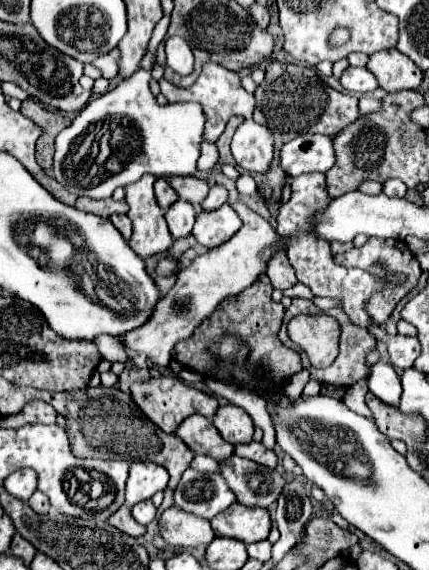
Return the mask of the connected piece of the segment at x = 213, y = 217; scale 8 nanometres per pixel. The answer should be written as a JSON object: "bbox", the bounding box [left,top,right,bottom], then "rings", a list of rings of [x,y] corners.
{"bbox":[192,203,242,247],"rings":[[[226,203],[220,209],[214,211],[200,211],[196,217],[196,225],[192,229],[192,235],[198,243],[206,247],[218,247],[226,243],[238,229],[242,227],[242,221],[238,213]]]}

